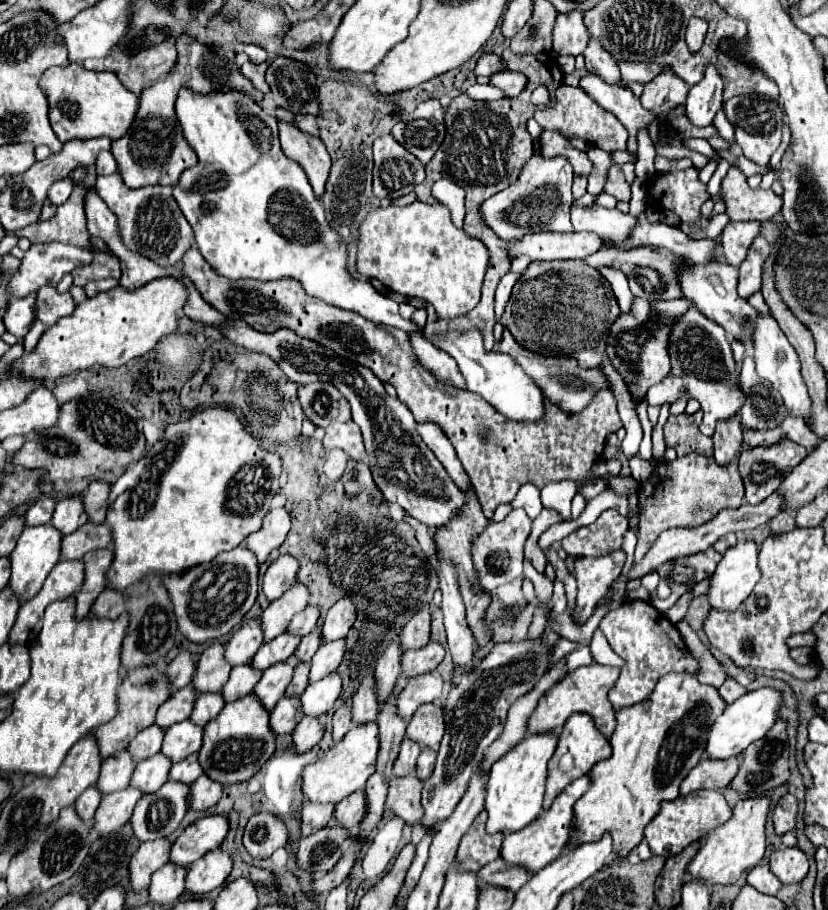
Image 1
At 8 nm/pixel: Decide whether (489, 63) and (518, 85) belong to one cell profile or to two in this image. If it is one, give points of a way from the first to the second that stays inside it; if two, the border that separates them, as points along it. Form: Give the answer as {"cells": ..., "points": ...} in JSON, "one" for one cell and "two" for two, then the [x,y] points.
{"cells":"two","points":[[487,79],[490,76],[506,71],[507,69]]}

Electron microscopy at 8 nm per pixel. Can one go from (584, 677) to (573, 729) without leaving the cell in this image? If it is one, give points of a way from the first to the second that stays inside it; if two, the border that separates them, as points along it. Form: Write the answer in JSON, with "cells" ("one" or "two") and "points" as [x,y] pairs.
{"cells":"two","points":[[558,732],[561,731],[566,720],[572,714],[582,713],[591,716],[592,721],[598,727],[599,733],[602,733],[609,739]]}

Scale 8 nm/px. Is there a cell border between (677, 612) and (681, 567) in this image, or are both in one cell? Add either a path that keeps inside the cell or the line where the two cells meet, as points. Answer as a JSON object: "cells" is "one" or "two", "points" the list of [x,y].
{"cells":"two","points":[[665,612],[668,609],[672,608],[672,606],[674,606],[674,604],[678,602],[678,600],[682,597],[682,595],[685,592],[691,590]]}

